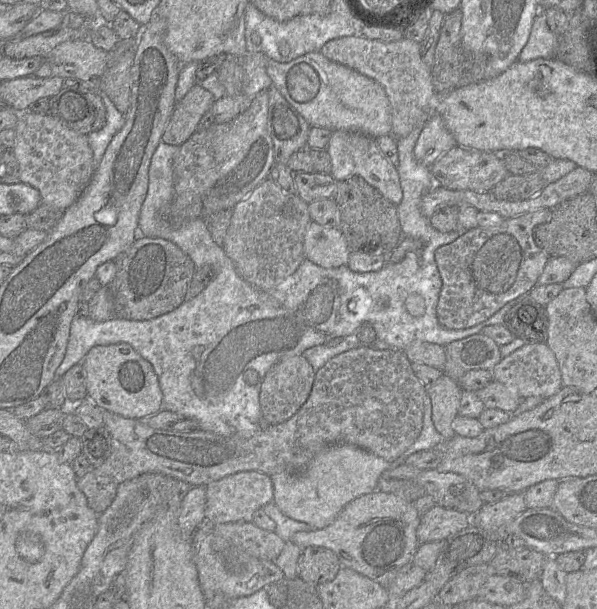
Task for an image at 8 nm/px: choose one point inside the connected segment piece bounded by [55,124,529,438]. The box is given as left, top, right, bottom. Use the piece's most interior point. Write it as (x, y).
(211, 353)

